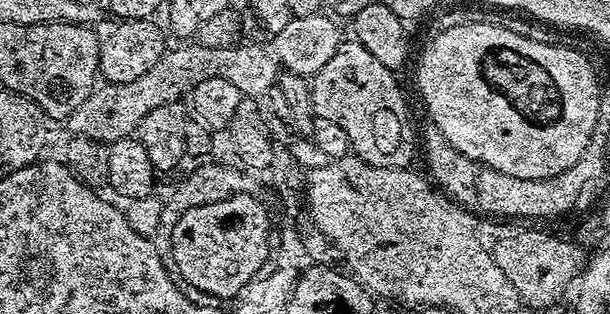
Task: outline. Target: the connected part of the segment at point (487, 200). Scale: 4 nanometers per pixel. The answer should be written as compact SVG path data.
M571 166L573 173L563 171L565 177L555 175L557 181L543 179L519 179L515 175L507 175L503 171L495 171L488 167L482 168L477 188L476 208L485 213L494 213L497 217L552 217L564 218L561 209L573 213L573 197L577 197L577 189L585 185L581 181L581 169Z

